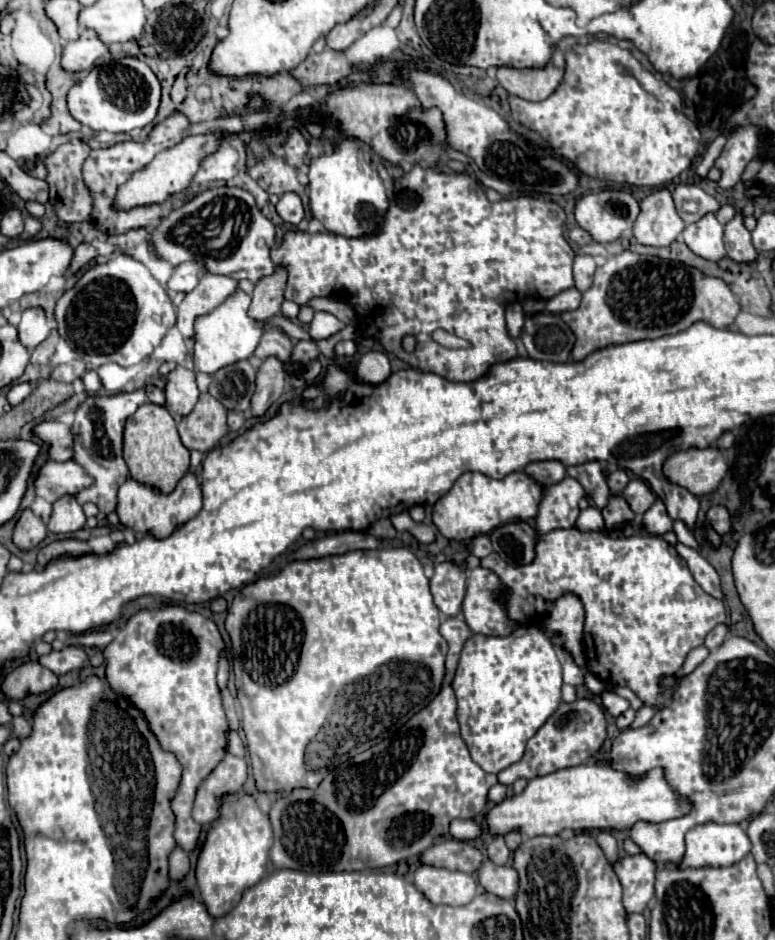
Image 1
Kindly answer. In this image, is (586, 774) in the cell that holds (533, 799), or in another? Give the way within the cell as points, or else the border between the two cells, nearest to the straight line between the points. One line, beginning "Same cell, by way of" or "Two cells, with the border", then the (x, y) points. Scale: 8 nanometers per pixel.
Same cell, by way of (545, 805)

